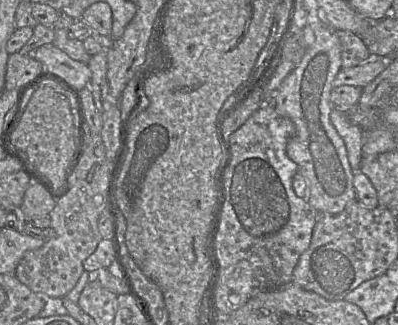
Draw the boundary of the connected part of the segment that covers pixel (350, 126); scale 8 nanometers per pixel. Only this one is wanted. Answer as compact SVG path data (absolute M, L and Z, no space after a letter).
M332 108L331 122L345 142L349 162L355 174L355 171L360 171L363 130L359 126L353 124L347 117L346 113L336 108Z

